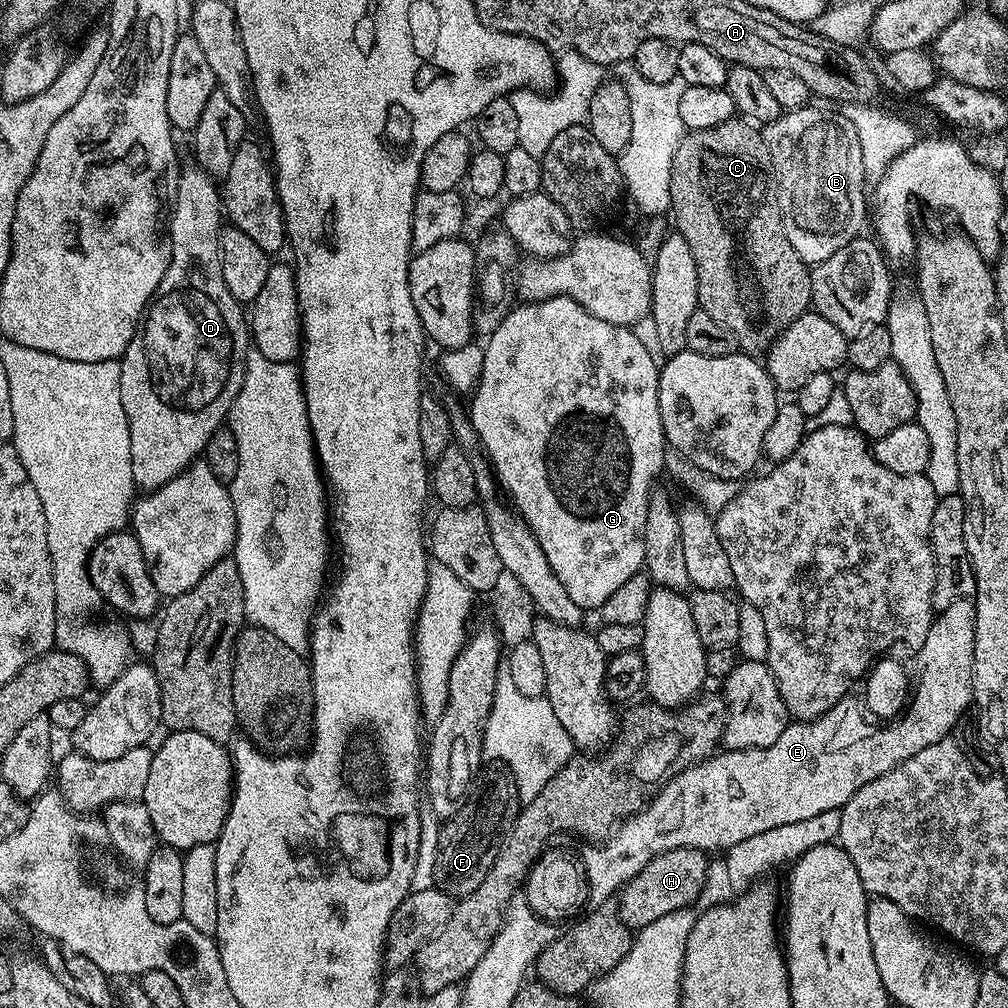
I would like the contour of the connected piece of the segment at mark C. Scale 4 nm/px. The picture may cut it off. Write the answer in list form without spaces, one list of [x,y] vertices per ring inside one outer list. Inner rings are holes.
[[[733,118],[722,122],[718,126],[710,126],[706,130],[688,130],[685,131],[682,142],[674,154],[674,166],[670,176],[670,194],[672,195],[671,215],[676,215],[675,229],[690,242],[690,254],[694,254],[694,266],[698,270],[698,298],[699,307],[710,318],[718,318],[730,334],[734,334],[739,351],[745,354],[764,354],[772,345],[772,341],[779,336],[790,322],[794,322],[799,316],[809,311],[812,303],[812,273],[809,265],[805,264],[802,258],[790,246],[790,242],[784,233],[784,218],[780,207],[780,197],[776,187],[776,173],[772,171],[772,153],[770,145],[764,139],[761,129],[755,123],[749,122],[744,118]]]

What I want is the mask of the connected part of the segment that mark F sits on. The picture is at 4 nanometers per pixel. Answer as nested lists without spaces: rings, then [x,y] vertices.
[[[499,762],[481,767],[468,785],[464,805],[439,825],[434,857],[435,887],[453,898],[474,894],[482,886],[482,878],[490,874],[490,866],[494,866],[494,858],[498,858],[498,850],[521,807],[522,797],[512,771]]]

